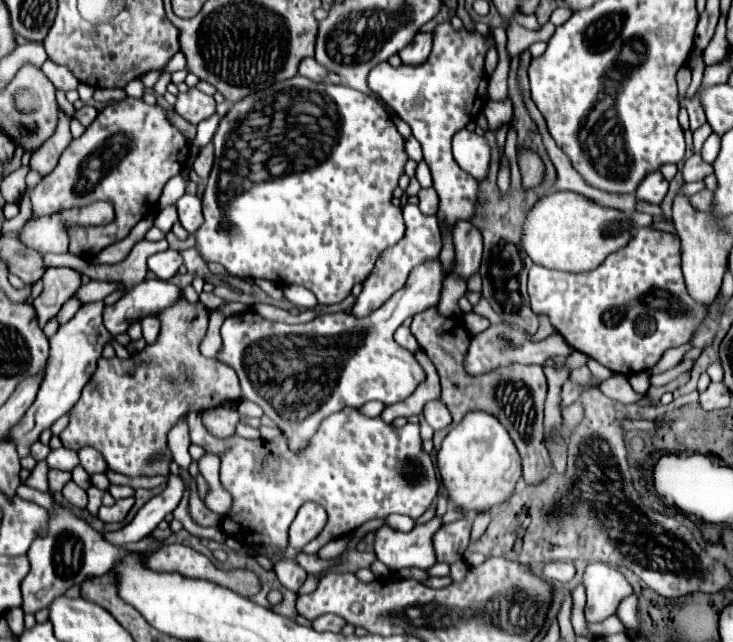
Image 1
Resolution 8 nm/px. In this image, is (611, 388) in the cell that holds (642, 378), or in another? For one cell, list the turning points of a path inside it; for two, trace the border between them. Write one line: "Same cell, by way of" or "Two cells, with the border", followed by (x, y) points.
Two cells, with the border (627, 377), (630, 386), (634, 389), (634, 392), (637, 392), (638, 394), (644, 396)

